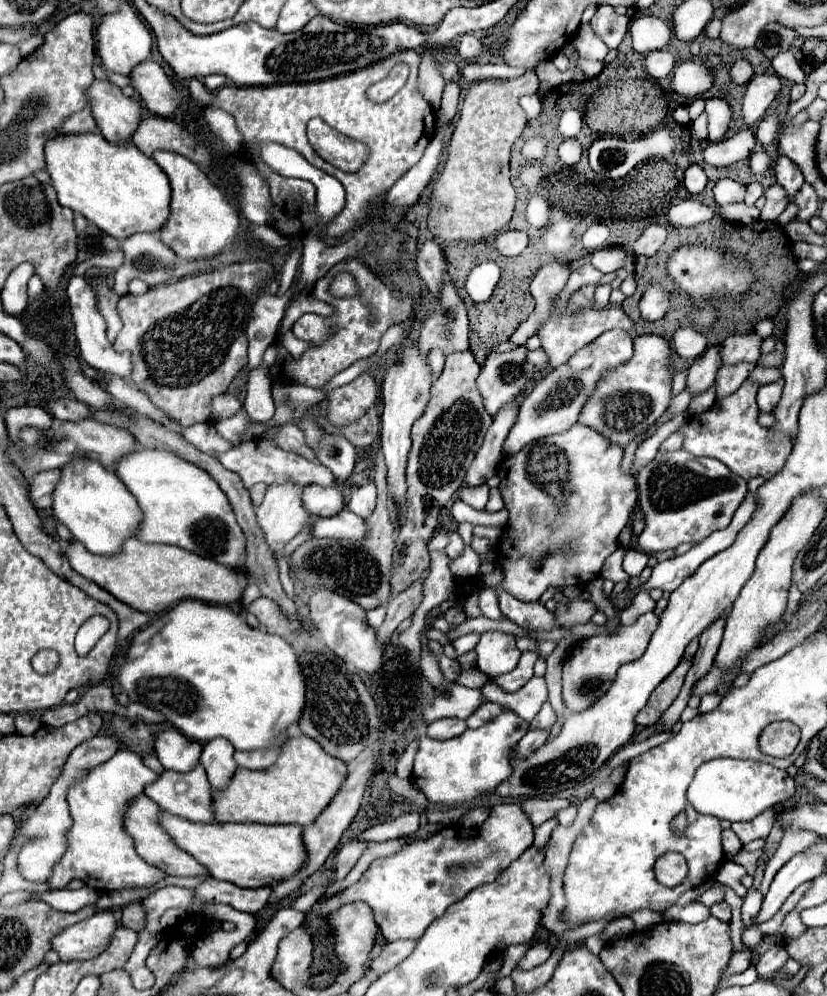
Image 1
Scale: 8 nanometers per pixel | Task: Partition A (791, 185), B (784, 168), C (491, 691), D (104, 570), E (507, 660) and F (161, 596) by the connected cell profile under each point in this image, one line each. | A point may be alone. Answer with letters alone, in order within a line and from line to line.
A B
C
D F
E

